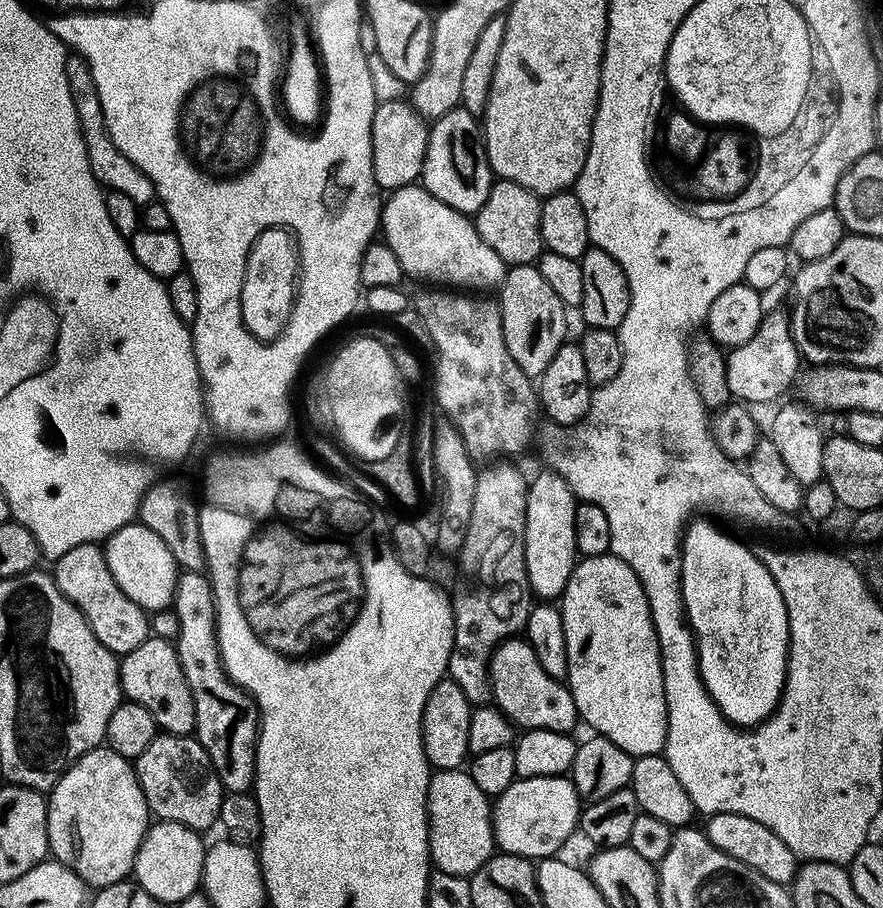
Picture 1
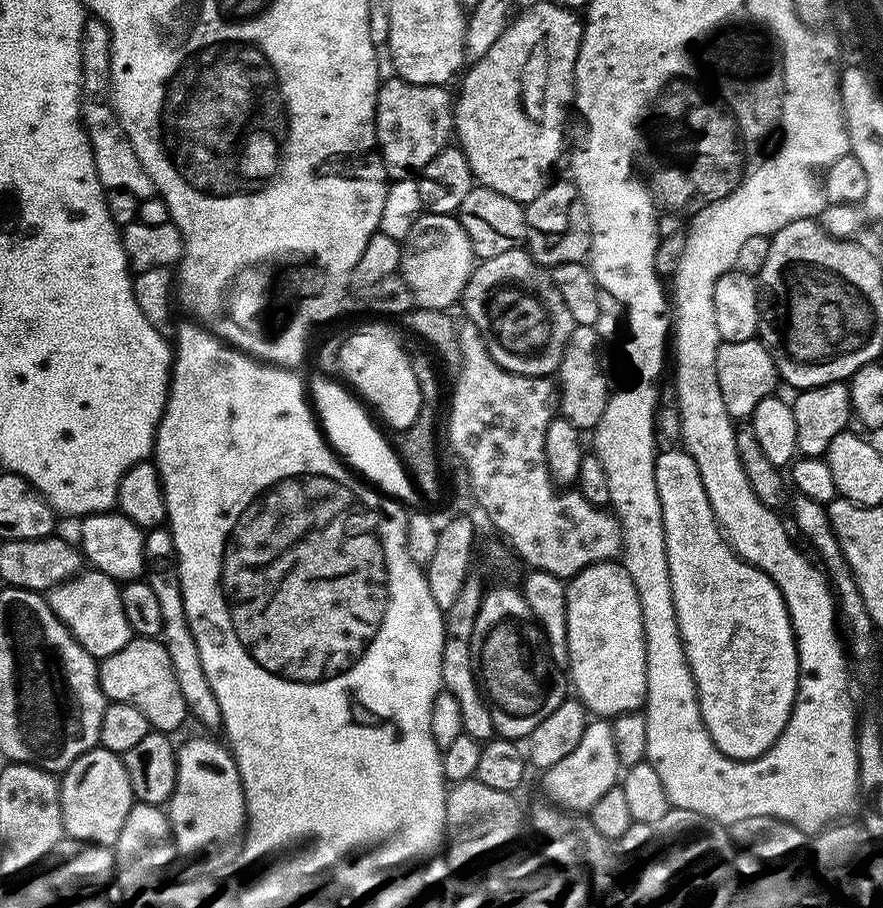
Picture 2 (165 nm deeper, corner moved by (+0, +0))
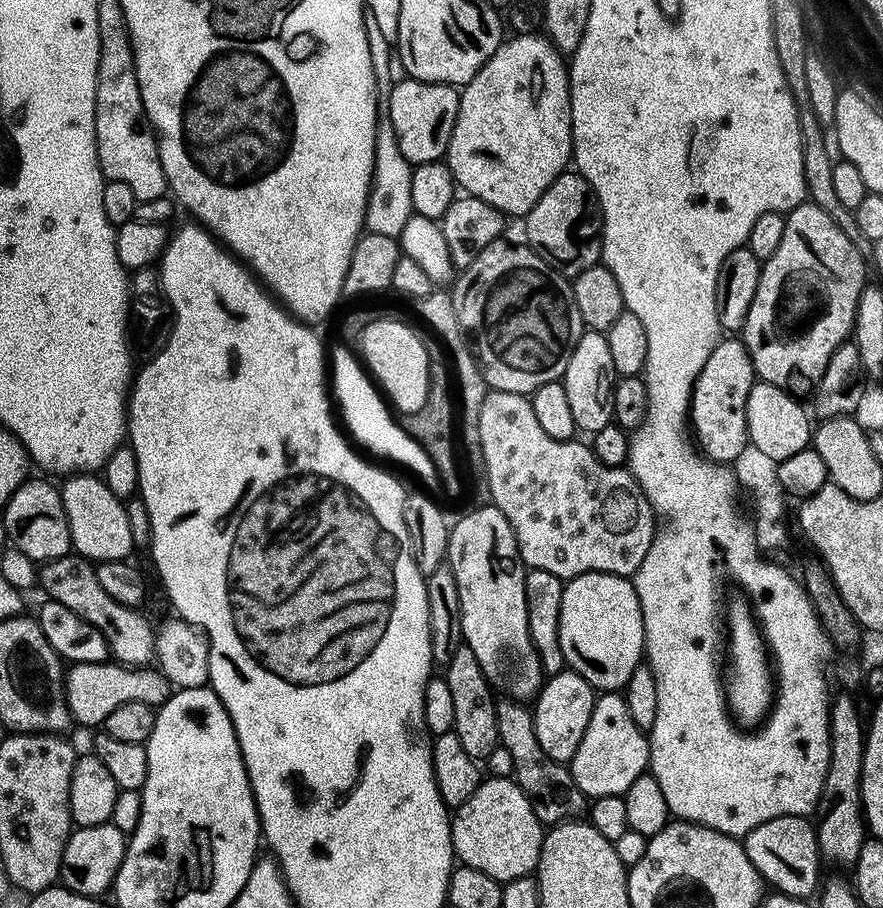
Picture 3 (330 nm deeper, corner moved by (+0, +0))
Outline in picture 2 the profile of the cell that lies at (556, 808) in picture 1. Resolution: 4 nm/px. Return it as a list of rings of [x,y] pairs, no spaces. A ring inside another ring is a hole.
[[[596,718],[585,727],[582,738],[562,762],[554,762],[554,766],[543,769],[544,792],[549,801],[567,808],[569,812],[587,813],[590,806],[606,790],[617,787],[622,776],[622,765],[618,752],[614,750],[614,734],[612,725],[607,719]]]

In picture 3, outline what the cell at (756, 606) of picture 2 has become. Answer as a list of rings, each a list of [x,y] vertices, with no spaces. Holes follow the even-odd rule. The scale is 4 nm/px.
[[[739,599],[726,608],[726,699],[729,713],[741,725],[756,726],[767,717],[772,707],[774,668],[770,663],[770,649],[764,643],[764,634],[756,622],[751,603]]]

